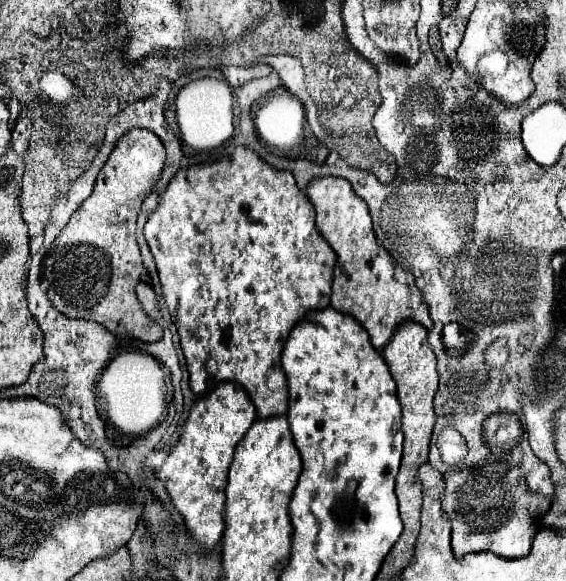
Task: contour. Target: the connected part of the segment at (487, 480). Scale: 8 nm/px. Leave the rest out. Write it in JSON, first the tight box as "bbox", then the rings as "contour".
{"bbox":[442,462,550,558],"contour":[[[486,462],[484,472],[468,472],[462,468],[446,474],[444,482],[442,510],[448,512],[452,524],[452,552],[456,558],[484,550],[502,558],[522,558],[530,552],[538,532],[536,516],[542,516],[550,508],[550,502],[526,488],[524,474],[518,466]]]}

